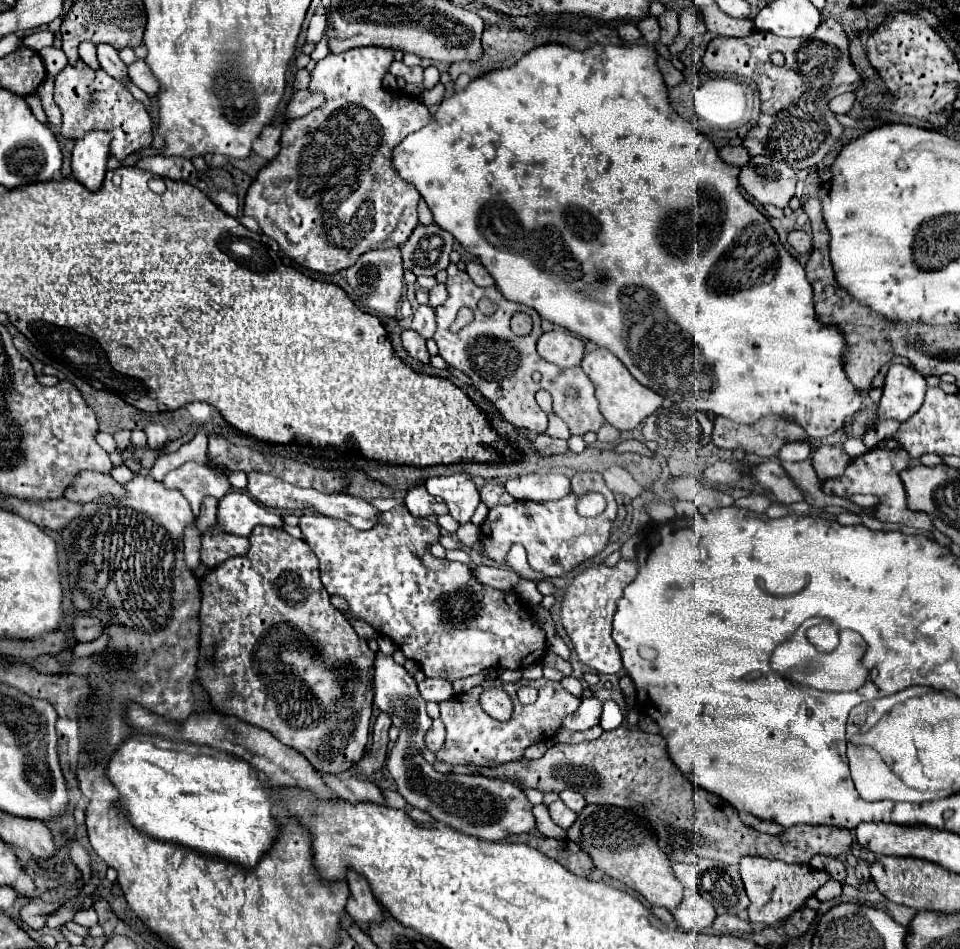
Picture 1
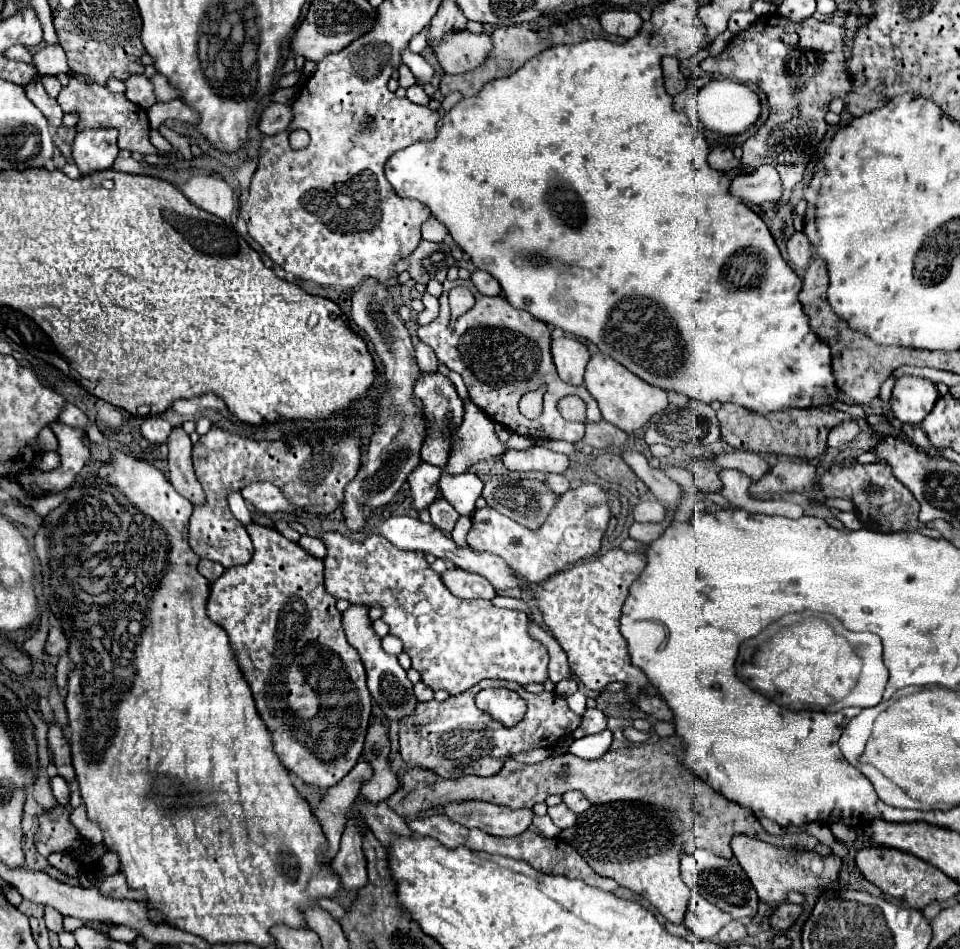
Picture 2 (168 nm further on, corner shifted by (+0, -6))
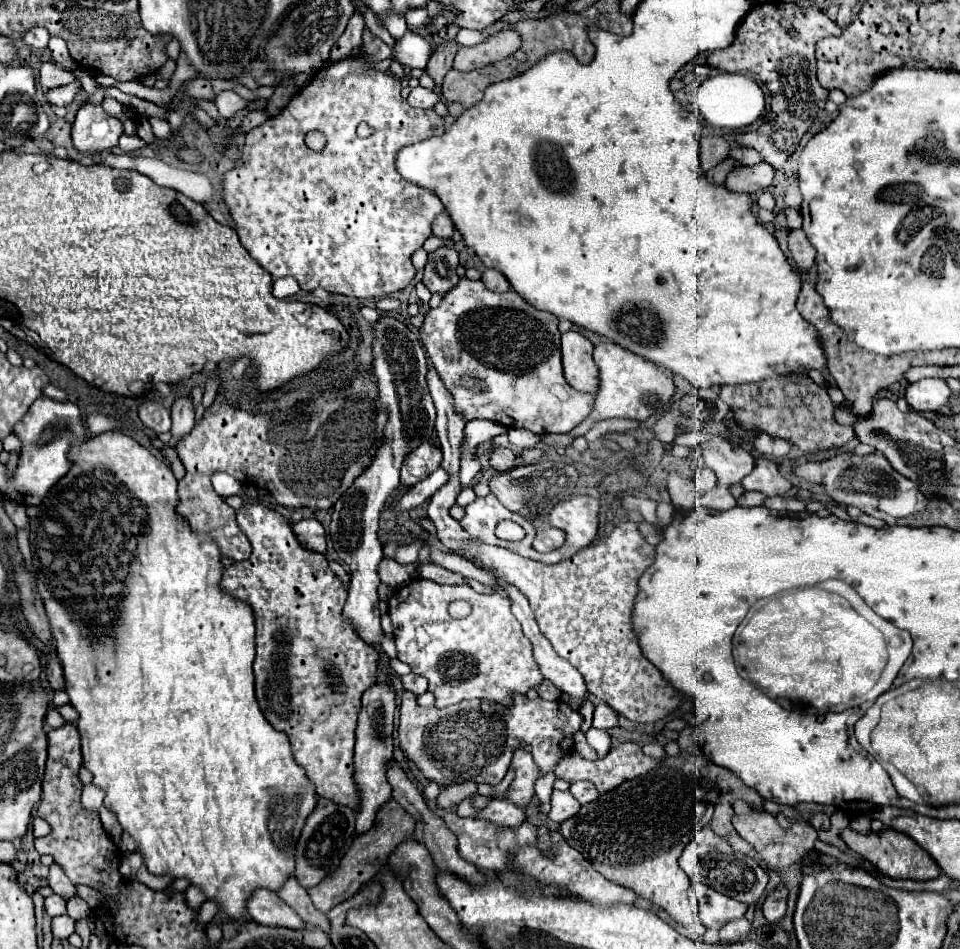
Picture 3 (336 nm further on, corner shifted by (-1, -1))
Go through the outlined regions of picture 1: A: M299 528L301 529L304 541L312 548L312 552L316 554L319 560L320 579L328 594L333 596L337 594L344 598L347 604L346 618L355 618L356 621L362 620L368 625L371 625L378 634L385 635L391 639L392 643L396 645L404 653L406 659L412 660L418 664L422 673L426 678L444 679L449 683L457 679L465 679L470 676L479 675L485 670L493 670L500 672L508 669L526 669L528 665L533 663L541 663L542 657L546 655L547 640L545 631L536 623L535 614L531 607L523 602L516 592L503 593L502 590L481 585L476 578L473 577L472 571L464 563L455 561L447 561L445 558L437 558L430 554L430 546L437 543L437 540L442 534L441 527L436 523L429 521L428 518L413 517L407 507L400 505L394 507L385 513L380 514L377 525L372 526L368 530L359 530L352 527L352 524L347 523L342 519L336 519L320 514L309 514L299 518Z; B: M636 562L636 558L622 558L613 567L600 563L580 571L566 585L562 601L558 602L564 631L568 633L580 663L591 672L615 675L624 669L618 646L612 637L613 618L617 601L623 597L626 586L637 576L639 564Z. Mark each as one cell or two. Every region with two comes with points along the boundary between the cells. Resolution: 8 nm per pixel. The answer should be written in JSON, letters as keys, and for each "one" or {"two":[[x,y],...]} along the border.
{"A":"one","B":"one"}

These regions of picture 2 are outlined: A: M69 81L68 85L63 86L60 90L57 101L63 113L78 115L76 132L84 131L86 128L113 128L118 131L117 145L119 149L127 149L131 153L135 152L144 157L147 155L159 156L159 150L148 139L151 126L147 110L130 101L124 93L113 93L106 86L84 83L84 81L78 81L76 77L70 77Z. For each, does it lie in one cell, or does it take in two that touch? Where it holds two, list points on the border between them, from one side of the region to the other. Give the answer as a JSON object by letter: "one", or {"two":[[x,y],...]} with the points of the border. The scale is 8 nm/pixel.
{"A":"one"}

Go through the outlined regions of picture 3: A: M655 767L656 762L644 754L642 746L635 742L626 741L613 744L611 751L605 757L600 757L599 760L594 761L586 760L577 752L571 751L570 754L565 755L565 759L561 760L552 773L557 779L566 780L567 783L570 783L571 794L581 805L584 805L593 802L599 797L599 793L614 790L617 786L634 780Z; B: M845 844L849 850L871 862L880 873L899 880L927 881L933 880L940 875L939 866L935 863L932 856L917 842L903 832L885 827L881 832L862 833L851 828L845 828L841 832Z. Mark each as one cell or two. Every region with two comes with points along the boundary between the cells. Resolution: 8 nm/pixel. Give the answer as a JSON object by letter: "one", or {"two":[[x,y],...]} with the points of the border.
{"A":{"two":[[570,783],[586,779],[599,792]]},"B":"one"}

